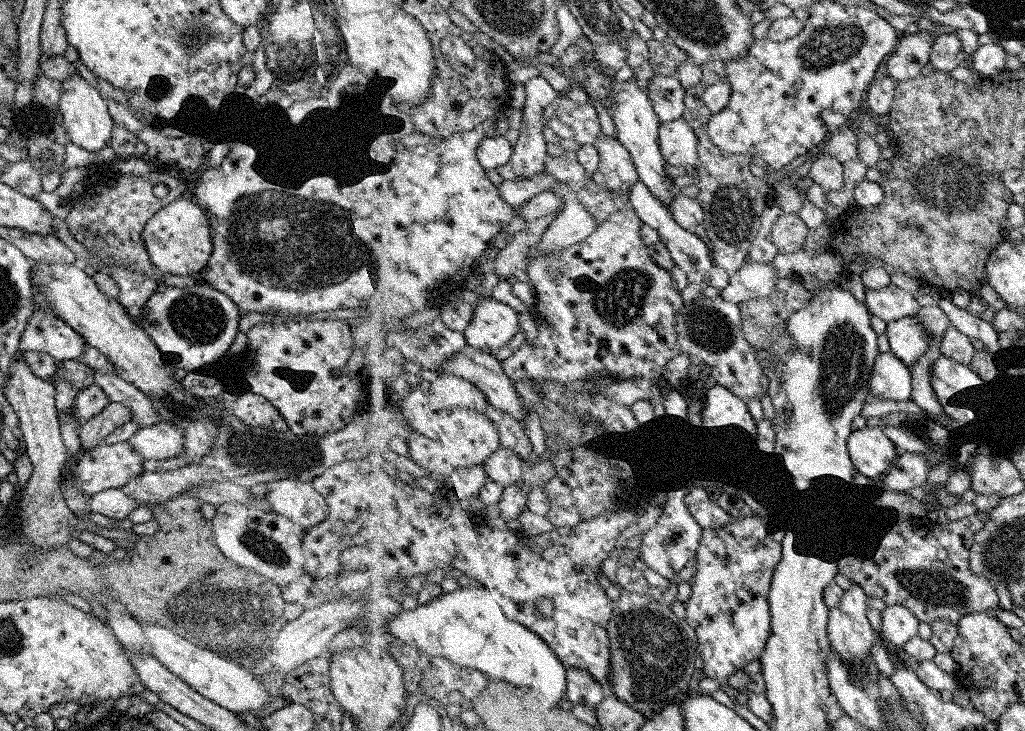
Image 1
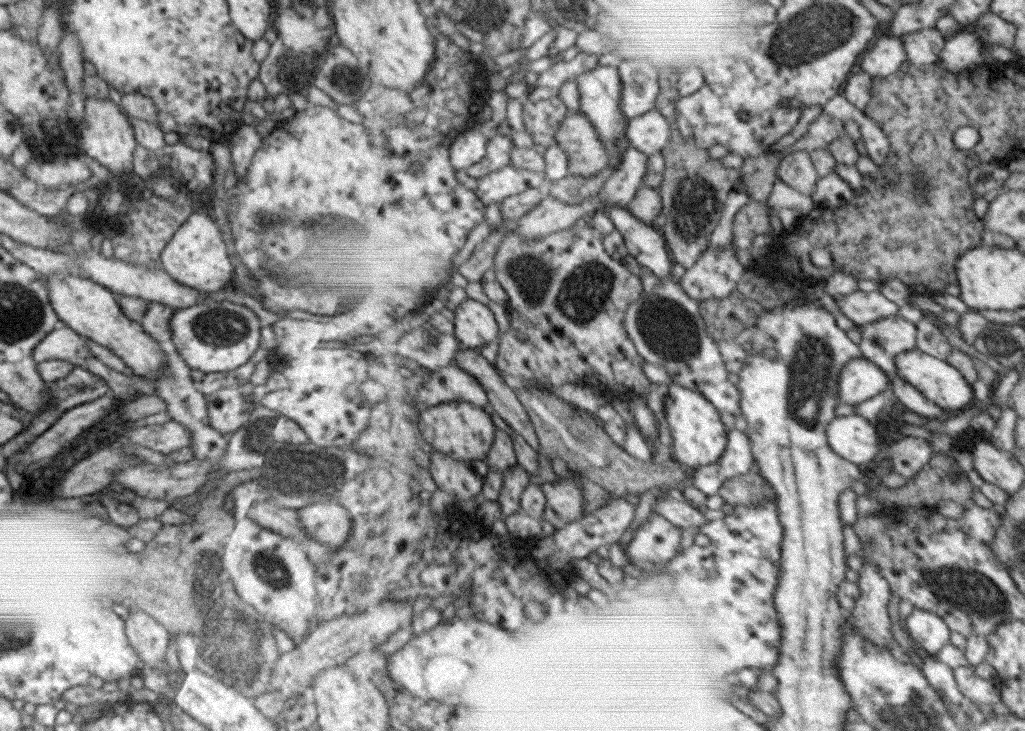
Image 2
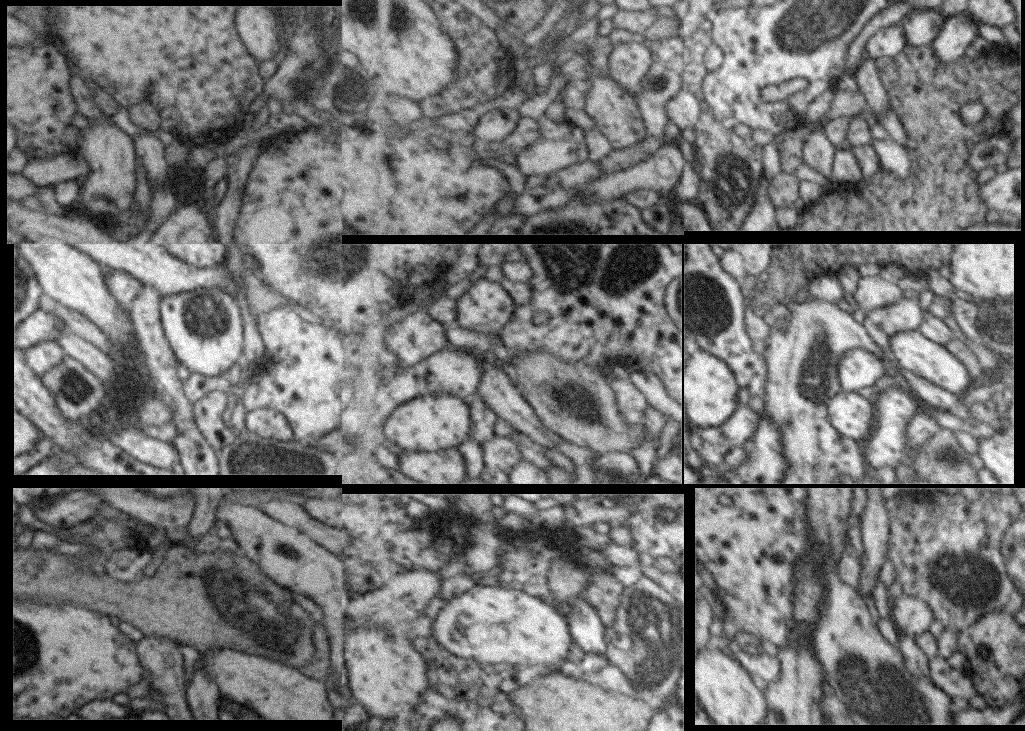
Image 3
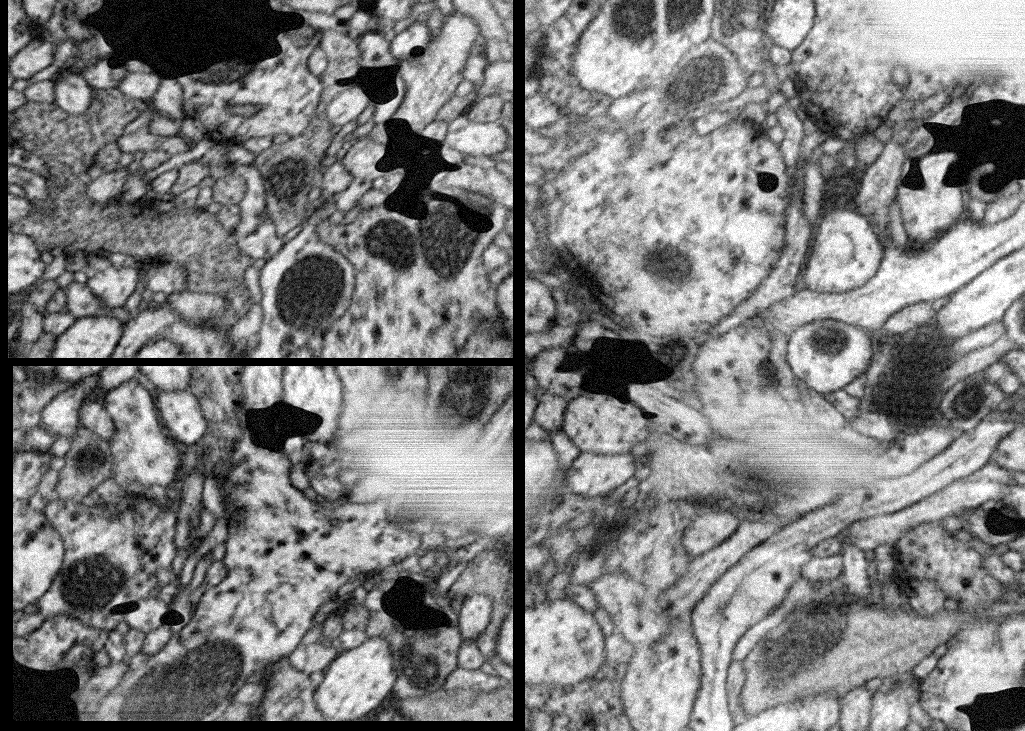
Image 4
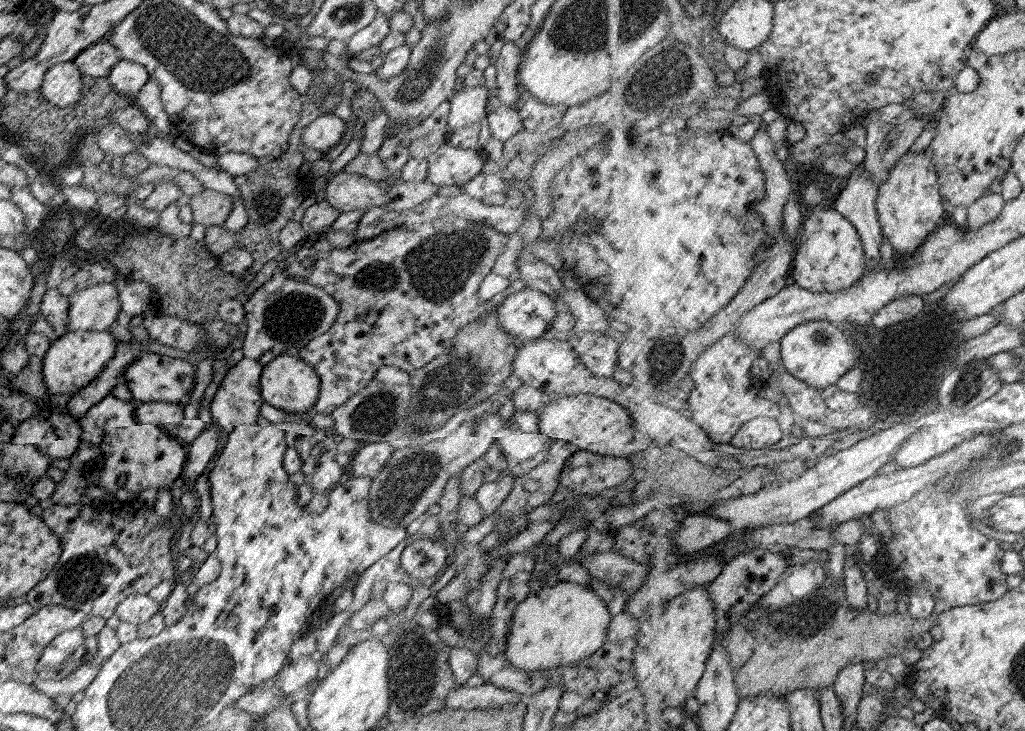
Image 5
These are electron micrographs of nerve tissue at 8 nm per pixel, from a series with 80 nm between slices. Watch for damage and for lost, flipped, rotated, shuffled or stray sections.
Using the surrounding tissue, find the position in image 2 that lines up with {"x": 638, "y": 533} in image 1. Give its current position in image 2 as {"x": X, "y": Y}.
{"x": 623, "y": 539}

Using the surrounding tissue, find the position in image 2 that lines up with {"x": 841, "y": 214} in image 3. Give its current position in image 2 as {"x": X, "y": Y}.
{"x": 825, "y": 240}

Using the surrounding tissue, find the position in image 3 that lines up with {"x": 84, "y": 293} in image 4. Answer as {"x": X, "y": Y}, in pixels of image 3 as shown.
{"x": 912, "y": 306}

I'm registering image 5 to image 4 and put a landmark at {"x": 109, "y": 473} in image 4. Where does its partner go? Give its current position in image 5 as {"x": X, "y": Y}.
{"x": 112, "y": 479}

